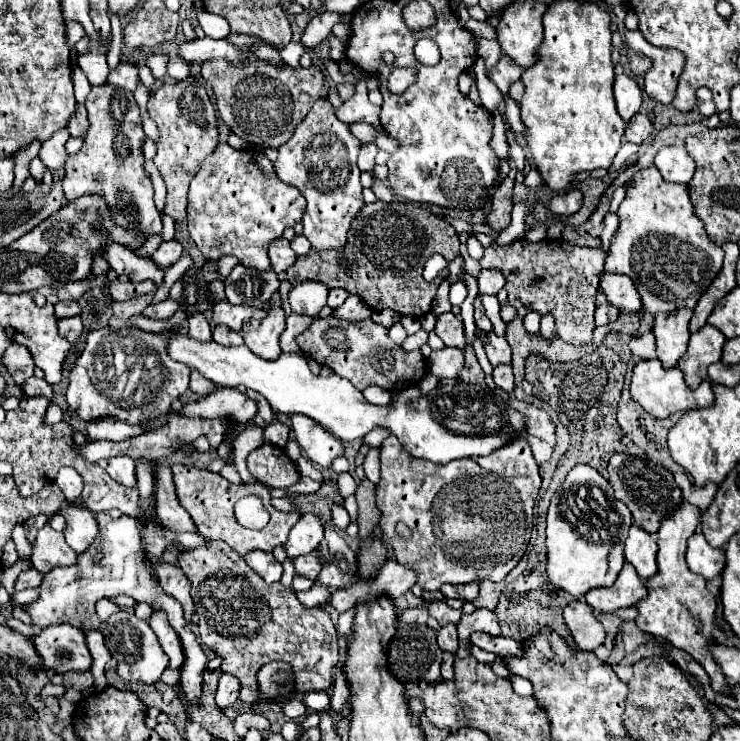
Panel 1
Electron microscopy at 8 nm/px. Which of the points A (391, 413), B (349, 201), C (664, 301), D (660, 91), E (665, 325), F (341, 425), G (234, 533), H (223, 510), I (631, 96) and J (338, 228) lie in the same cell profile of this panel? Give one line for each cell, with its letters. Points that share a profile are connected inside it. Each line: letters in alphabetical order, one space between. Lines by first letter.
A F
B J
C
D
E
G H
I

